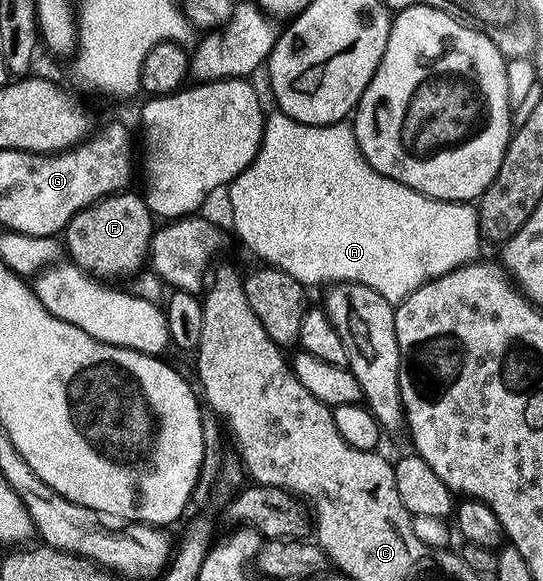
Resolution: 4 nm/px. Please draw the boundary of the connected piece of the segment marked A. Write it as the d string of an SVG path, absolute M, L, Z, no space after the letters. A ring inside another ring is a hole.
M273 110L273 113L270 111L264 117L262 142L258 146L254 160L232 180L232 183L228 185L227 192L229 192L229 212L233 215L233 228L237 231L238 238L261 259L258 261L283 269L287 274L291 274L291 278L295 278L299 283L306 286L321 284L324 280L362 284L363 286L371 286L371 290L383 294L383 298L387 298L390 302L400 302L412 294L416 288L426 284L427 281L455 270L460 264L470 263L471 258L478 255L477 247L482 247L483 244L481 231L477 225L477 209L472 203L436 200L379 174L363 158L353 129L345 122L339 124L304 124L303 122L295 122L290 116L279 110Z

